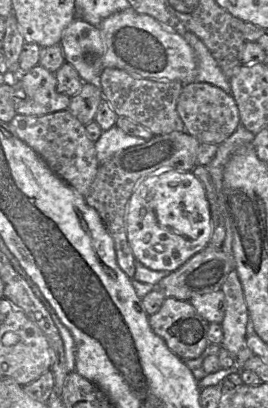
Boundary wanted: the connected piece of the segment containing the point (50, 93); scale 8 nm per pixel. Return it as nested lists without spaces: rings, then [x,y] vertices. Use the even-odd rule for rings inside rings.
[[[37,64],[27,72],[20,72],[18,80],[25,91],[25,98],[16,104],[21,115],[46,115],[68,109],[71,97],[57,91],[55,74]]]

